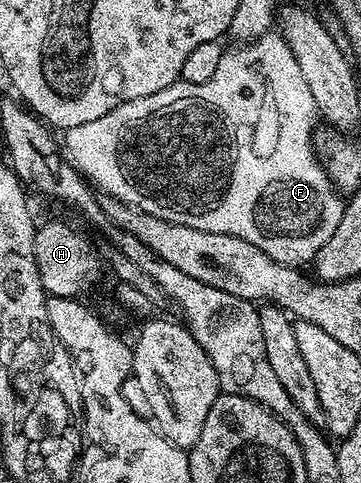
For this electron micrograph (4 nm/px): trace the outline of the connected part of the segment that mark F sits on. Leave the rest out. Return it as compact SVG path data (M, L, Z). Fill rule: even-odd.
M271 34L260 37L257 41L259 57L255 60L255 77L251 80L251 89L246 92L243 84L235 80L243 72L239 62L229 66L217 66L217 74L209 78L209 82L190 84L180 79L171 84L165 90L157 90L157 94L149 94L145 98L133 98L133 102L125 102L117 106L117 110L109 110L105 118L97 118L94 122L85 122L85 126L73 126L66 129L67 144L65 140L65 152L76 171L86 178L100 193L106 194L139 208L145 214L151 214L161 220L168 220L171 224L189 226L193 230L205 230L213 234L229 234L233 238L245 238L245 242L253 242L257 250L261 250L269 258L273 258L282 264L292 266L310 265L315 255L333 238L333 230L337 230L337 222L341 222L341 214L345 203L344 197L331 185L327 178L327 172L319 163L316 153L313 151L313 131L311 127L317 121L313 94L309 91L309 85L305 83L305 77L297 67L297 60L289 50L289 46L281 38L275 40Z

